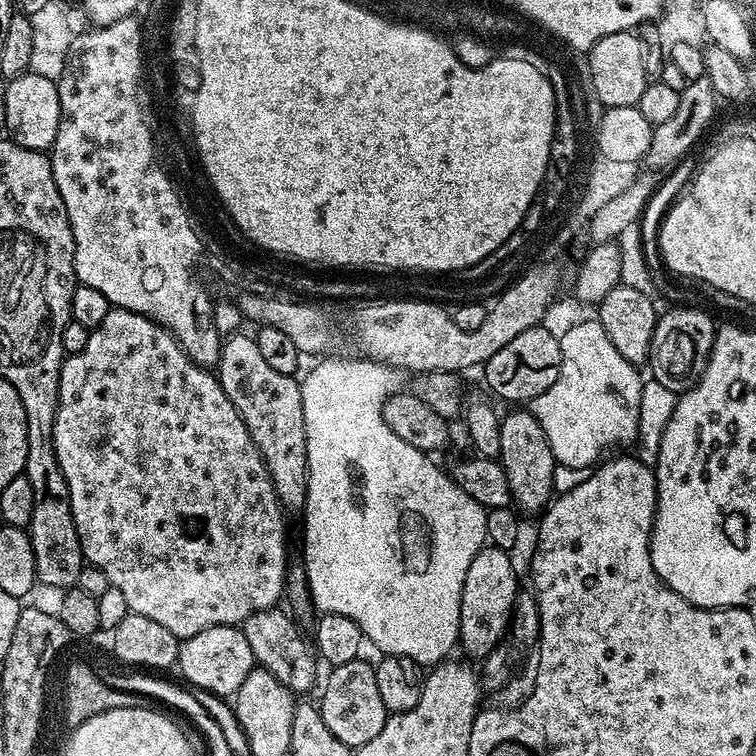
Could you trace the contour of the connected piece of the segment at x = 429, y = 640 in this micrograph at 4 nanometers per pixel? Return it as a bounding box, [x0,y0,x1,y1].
[300,358,488,666]

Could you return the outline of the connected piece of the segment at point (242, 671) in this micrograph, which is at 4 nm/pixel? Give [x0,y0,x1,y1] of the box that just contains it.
[178,626,253,697]

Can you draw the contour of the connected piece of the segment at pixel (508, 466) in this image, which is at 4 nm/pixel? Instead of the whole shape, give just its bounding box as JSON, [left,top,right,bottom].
[499,411,557,513]

